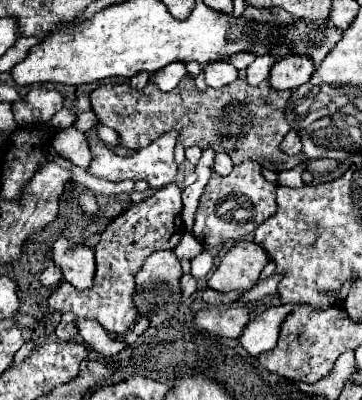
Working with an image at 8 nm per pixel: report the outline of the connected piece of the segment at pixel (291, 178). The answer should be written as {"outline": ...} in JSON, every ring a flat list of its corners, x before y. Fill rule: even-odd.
{"outline":[[300,163,298,169,290,169,290,171,282,171,278,175,278,183,280,185,290,185,290,187,300,187,302,185,302,179,300,179,300,173,304,171,306,163]]}

